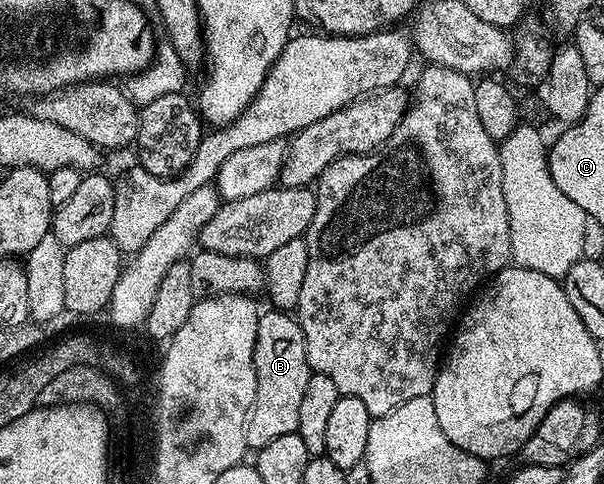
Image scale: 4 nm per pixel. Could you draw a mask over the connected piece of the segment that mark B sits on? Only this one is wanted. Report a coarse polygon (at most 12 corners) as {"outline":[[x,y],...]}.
{"outline":[[261,313],[252,452],[296,433],[312,375],[300,323]]}

